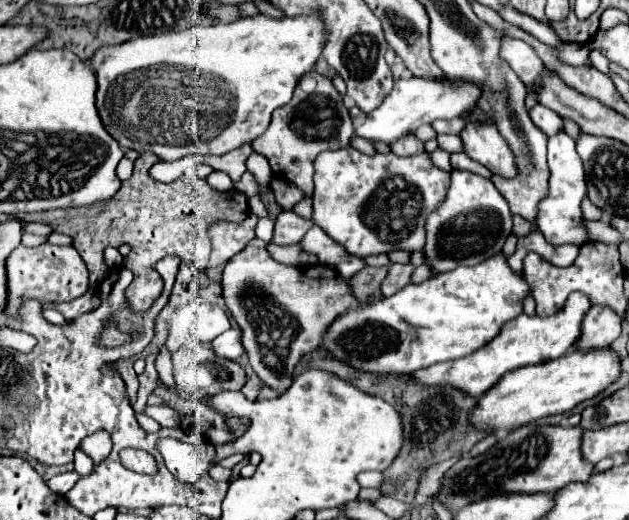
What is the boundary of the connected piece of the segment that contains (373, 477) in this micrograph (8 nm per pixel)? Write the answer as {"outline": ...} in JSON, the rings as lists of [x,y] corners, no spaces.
{"outline":[[[363,472],[357,476],[361,488],[379,488],[383,484],[383,474],[381,472]]]}

